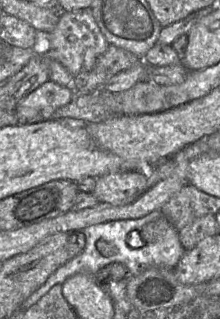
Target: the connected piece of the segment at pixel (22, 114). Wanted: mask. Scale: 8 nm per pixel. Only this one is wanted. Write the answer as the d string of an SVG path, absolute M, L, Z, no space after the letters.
M48 80L19 103L16 109L20 119L18 125L53 119L54 112L68 104L73 96L71 88Z

